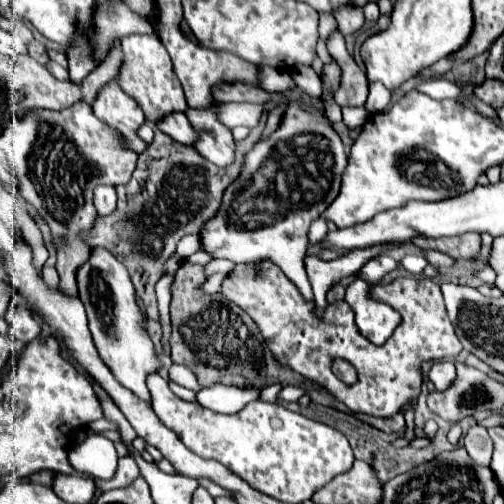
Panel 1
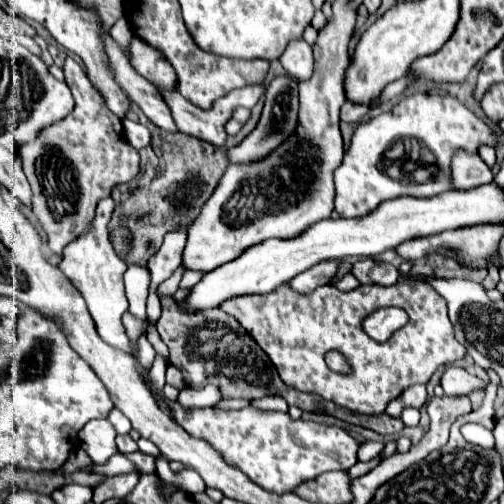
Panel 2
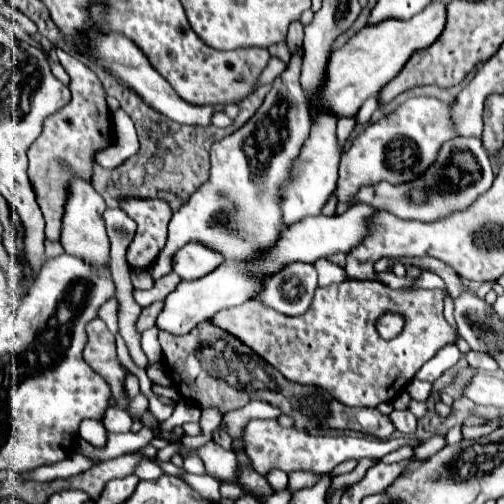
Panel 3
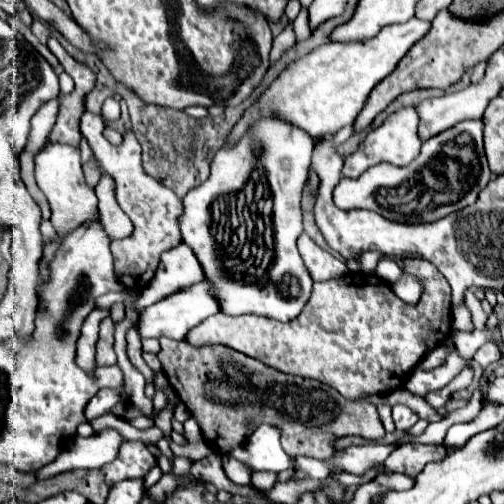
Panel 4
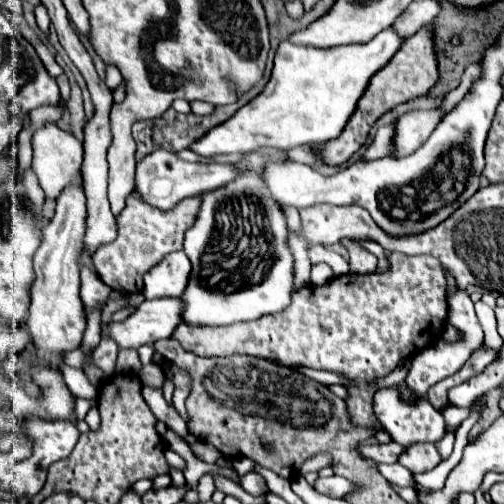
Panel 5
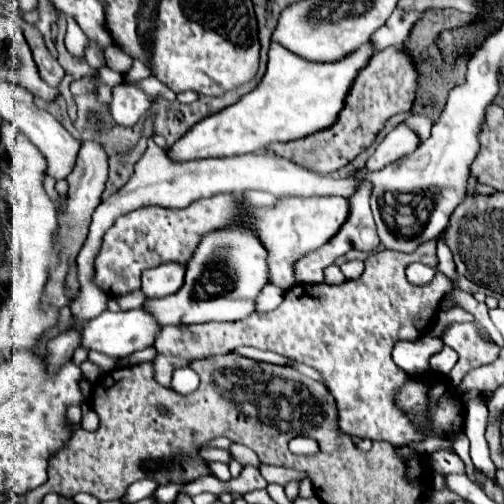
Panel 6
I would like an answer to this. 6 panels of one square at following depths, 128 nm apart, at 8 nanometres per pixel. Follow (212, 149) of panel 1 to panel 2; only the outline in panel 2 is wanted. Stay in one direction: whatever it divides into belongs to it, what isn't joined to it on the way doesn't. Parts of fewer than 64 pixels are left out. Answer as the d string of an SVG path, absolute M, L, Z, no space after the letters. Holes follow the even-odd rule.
M248 84L248 86L244 86L244 88L232 90L230 94L222 96L220 100L216 100L216 102L212 104L212 108L208 108L208 110L196 108L196 106L190 104L184 96L180 96L180 92L176 92L176 90L158 90L158 92L162 94L164 102L168 104L170 112L172 112L172 118L174 118L174 122L176 122L176 126L178 126L180 132L190 134L190 136L196 136L196 138L200 138L200 140L208 140L208 142L212 142L212 144L216 144L216 146L224 146L224 142L226 142L224 124L232 118L232 110L238 108L238 106L252 108L252 106L258 102L258 98L262 96L264 88L266 88L264 84Z

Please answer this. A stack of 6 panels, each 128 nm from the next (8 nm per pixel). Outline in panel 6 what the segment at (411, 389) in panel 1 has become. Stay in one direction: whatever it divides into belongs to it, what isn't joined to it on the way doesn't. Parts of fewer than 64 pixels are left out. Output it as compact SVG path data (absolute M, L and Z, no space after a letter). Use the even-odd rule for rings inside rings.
M424 242L412 254L392 250L372 252L364 262L364 274L338 286L294 284L284 292L282 304L266 314L254 312L236 322L162 326L154 342L156 380L162 386L170 386L174 370L188 366L196 358L228 354L236 346L254 346L318 370L324 378L324 386L336 400L338 426L350 436L388 440L396 446L428 438L452 440L464 432L464 402L458 388L452 388L446 376L442 380L442 374L436 374L428 382L428 430L420 430L396 404L396 396L410 380L410 374L394 364L390 352L398 340L420 338L432 326L444 294L454 288L454 282L440 270L436 270L432 282L426 286L408 284L404 270L412 262L422 262L436 270L436 242Z

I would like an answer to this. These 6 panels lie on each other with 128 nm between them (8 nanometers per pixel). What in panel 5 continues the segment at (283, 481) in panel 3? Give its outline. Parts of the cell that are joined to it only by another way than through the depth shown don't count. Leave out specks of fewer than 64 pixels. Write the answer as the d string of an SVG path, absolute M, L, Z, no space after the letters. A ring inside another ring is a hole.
M248 472L240 478L240 486L248 492L248 494L266 494L268 492L268 486L266 486L266 480L256 474L256 472Z

